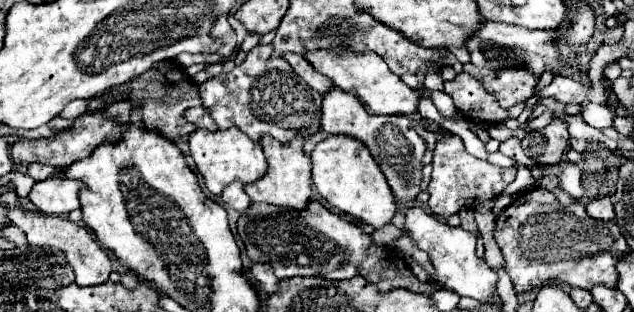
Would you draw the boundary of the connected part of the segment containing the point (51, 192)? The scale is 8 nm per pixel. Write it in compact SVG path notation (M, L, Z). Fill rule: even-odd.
M46 179L36 181L28 199L44 215L68 215L72 209L80 207L78 193L80 181L70 179Z

